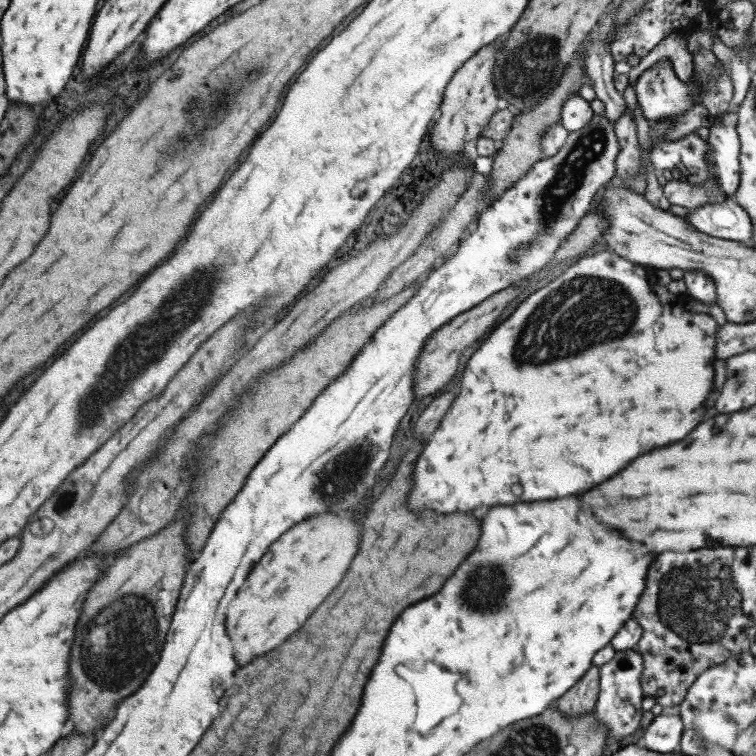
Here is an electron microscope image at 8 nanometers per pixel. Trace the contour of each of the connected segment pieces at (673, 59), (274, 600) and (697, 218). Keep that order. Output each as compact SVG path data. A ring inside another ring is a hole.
M691 32L674 33L661 39L645 56L639 59L636 66L627 72L627 82L635 83L637 77L657 60L668 58L673 67L673 73L679 81L687 82L692 75L692 55L687 50L687 41Z
M314 514L272 542L227 605L225 636L233 646L237 666L245 666L253 658L273 650L305 622L343 578L357 542L359 532L353 518L345 520L333 514Z
M732 197L690 209L684 219L699 232L723 240L748 242L752 235L748 214Z

